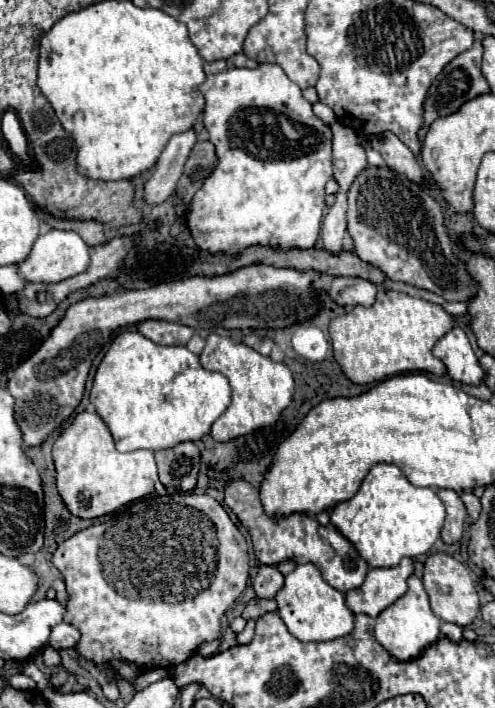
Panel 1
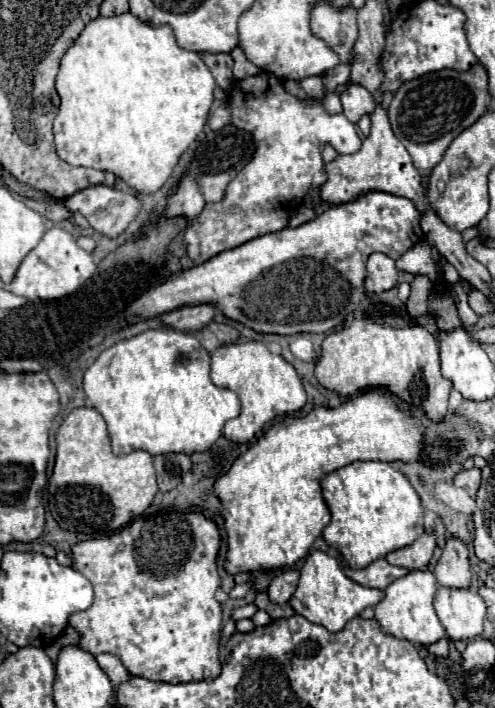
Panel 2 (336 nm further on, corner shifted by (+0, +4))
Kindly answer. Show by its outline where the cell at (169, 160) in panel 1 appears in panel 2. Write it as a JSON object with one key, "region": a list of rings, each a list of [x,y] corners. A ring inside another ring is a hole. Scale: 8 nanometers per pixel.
{"region":[[[92,186],[76,192],[64,204],[72,212],[80,212],[98,234],[108,238],[124,232],[142,208],[138,196],[108,186]]]}

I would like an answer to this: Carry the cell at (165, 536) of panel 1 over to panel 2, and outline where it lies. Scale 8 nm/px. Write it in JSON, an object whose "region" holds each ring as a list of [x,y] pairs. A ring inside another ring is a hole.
{"region":[[[158,512],[140,516],[112,536],[74,544],[74,570],[94,586],[92,606],[84,612],[74,612],[68,620],[80,634],[80,646],[90,654],[108,652],[118,656],[132,676],[146,680],[180,684],[216,678],[220,674],[218,642],[222,634],[222,606],[214,596],[220,590],[216,566],[220,544],[218,526],[202,512]]]}

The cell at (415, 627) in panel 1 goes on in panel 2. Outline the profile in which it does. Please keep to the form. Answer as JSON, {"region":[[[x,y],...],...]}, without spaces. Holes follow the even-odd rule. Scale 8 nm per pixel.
{"region":[[[412,570],[406,576],[394,580],[388,588],[384,588],[384,598],[376,604],[376,622],[380,624],[380,630],[388,636],[408,640],[412,644],[430,646],[438,642],[440,638],[446,638],[446,630],[440,624],[436,610],[432,606],[432,598],[436,592],[436,578],[428,570]]]}

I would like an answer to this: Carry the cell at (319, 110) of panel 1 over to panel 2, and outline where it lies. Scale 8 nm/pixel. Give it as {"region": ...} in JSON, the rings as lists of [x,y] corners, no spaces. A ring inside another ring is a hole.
{"region":[[[350,84],[348,90],[340,94],[340,100],[342,100],[342,106],[344,106],[344,116],[354,124],[364,114],[372,114],[376,110],[374,96],[366,88],[362,88],[358,84]]]}

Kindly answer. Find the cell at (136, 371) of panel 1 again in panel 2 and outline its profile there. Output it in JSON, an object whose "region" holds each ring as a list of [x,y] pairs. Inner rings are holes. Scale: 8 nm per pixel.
{"region":[[[172,328],[146,330],[104,350],[84,374],[84,392],[90,404],[104,416],[112,440],[112,452],[118,456],[130,454],[132,450],[148,450],[152,456],[170,452],[204,452],[218,440],[224,422],[240,414],[238,396],[228,388],[218,388],[210,380],[210,354],[200,346],[198,338]]]}

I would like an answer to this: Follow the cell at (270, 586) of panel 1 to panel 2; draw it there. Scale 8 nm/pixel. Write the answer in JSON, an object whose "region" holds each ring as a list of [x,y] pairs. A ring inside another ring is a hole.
{"region":[[[284,568],[278,576],[272,578],[270,586],[268,586],[268,596],[272,602],[276,604],[284,604],[290,600],[292,592],[296,590],[296,582],[298,582],[298,570],[294,568]]]}

